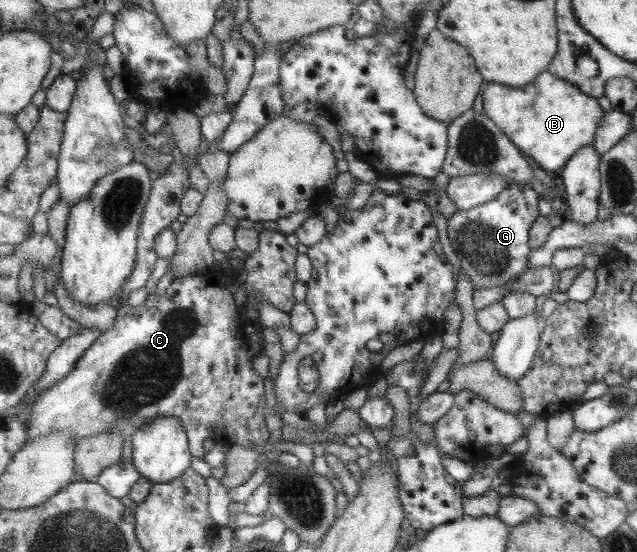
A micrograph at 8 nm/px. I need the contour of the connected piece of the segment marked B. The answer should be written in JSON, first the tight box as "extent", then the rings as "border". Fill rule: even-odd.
{"extent":[482,72,603,175],"border":[[[550,72],[537,76],[534,84],[525,87],[510,87],[497,83],[487,82],[482,88],[483,111],[506,133],[519,150],[530,159],[534,165],[554,175],[563,170],[571,157],[579,153],[587,145],[594,144],[596,133],[603,120],[603,111],[599,109],[596,97],[589,97],[582,93],[577,86]]]}

